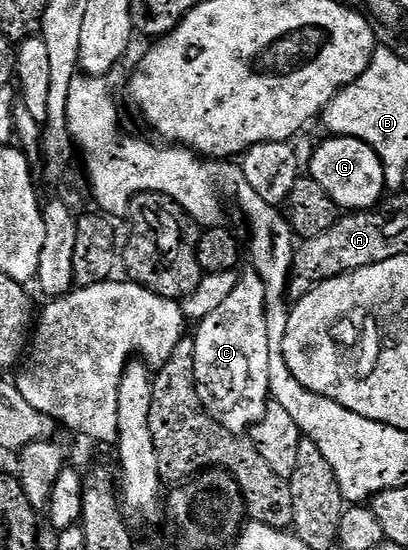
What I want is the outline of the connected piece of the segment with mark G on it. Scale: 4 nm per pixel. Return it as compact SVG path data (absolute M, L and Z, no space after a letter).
M357 137L328 138L313 153L309 161L308 176L313 178L327 195L333 197L333 201L341 211L356 211L372 209L381 203L384 198L387 183L385 165L367 143L363 143Z

